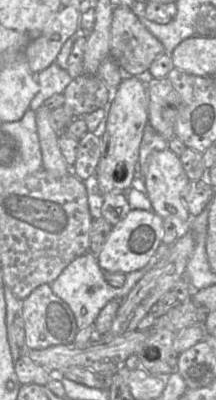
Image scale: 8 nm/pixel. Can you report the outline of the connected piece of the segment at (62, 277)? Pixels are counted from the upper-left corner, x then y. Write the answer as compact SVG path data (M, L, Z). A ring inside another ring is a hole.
M90 251L74 259L50 284L52 292L62 299L72 310L79 330L95 323L102 308L112 299L124 299L136 283L157 263L157 257L150 259L142 269L125 274L126 279L122 287L112 287L99 267L96 256Z

